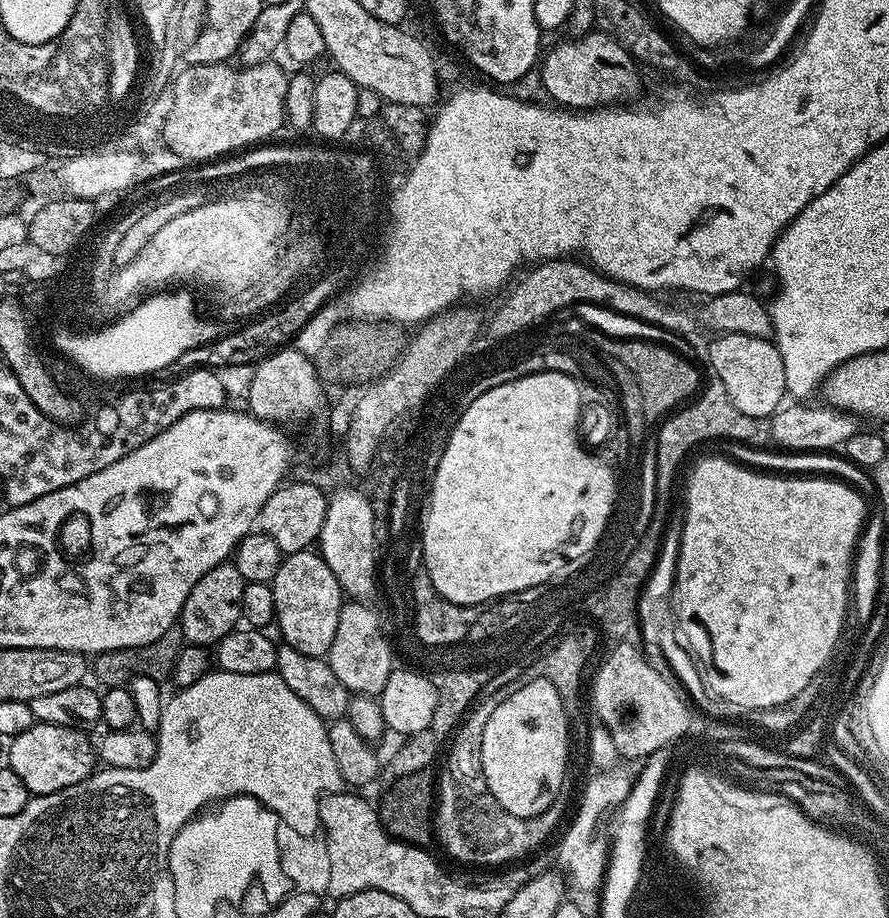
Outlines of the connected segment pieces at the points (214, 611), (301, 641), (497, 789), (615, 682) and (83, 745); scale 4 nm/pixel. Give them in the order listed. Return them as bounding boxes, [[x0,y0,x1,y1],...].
[[178,562,246,646],[271,551,346,657],[481,680,570,818],[590,642,689,761],[6,722,98,796]]

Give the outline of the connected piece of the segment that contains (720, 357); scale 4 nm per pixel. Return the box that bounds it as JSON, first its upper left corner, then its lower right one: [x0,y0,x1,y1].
[708,334,788,421]

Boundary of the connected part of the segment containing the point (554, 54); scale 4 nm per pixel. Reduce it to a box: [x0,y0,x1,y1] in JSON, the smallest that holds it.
[538,30,640,110]

